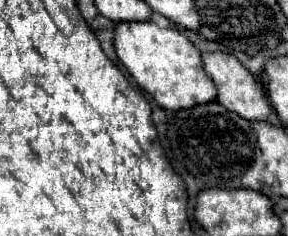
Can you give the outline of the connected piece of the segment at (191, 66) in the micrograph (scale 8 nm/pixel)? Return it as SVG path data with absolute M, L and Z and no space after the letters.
M151 21L119 23L115 29L115 49L133 79L163 109L179 111L191 109L191 105L215 101L215 83L203 69L201 51L177 27L161 29Z

